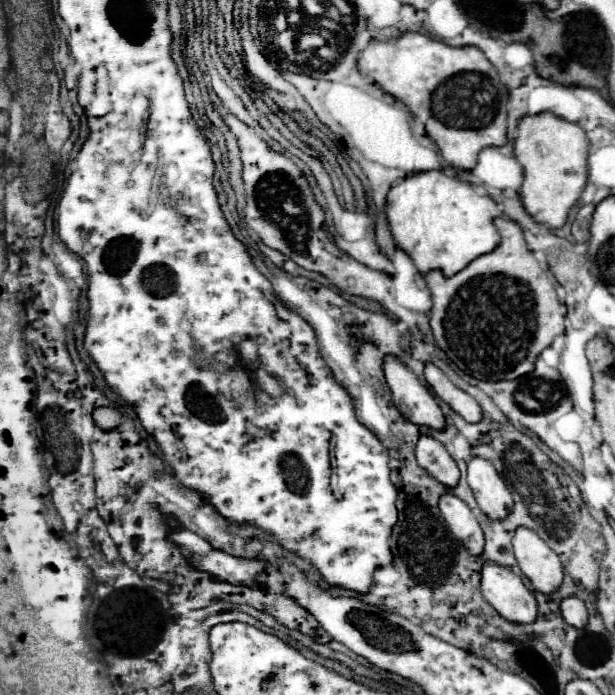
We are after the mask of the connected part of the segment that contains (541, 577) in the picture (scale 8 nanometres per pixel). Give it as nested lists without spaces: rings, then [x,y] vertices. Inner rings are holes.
[[[524,526],[518,528],[512,546],[522,574],[538,592],[552,594],[562,586],[562,562],[536,532]]]

